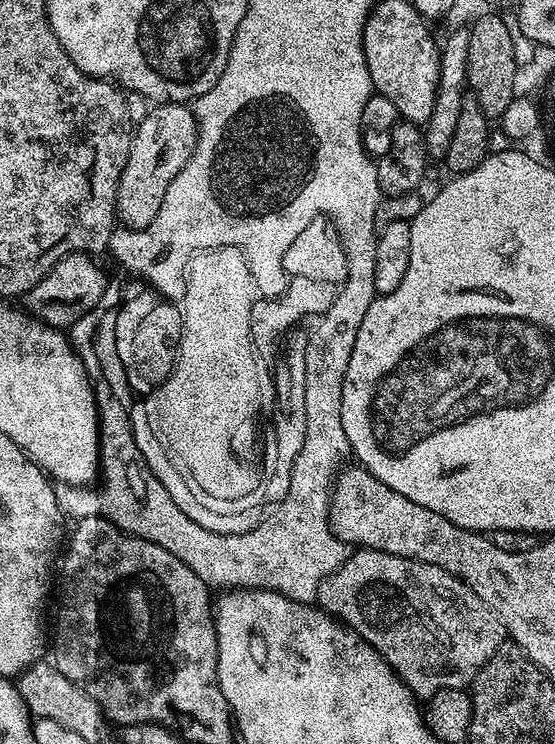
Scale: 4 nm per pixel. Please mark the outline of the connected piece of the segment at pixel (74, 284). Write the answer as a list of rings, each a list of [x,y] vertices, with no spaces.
[[[71,252],[62,257],[56,265],[22,297],[23,311],[36,317],[52,328],[68,330],[76,321],[95,308],[110,287],[110,281],[104,277],[100,269],[99,259],[93,258],[87,252]]]

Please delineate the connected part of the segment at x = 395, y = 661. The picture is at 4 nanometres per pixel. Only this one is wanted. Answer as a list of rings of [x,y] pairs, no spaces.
[[[360,548],[359,550],[353,551],[348,559],[344,561],[341,568],[331,572],[331,574],[320,583],[320,589],[316,595],[315,603],[323,608],[329,616],[339,620],[341,624],[351,628],[353,632],[357,632],[367,644],[374,646],[374,650],[378,650],[380,657],[396,671],[396,675],[402,678],[404,685],[407,686],[417,698],[424,702],[427,702],[434,694],[438,694],[438,690],[446,690],[447,688],[467,689],[472,681],[476,679],[476,675],[484,669],[485,662],[491,658],[494,650],[498,650],[498,646],[505,643],[506,640],[504,624],[494,614],[494,610],[490,610],[490,606],[486,606],[486,602],[482,602],[482,598],[478,598],[478,594],[476,594],[474,590],[470,590],[470,586],[462,583],[457,576],[433,564],[418,562],[410,558],[402,558],[394,554],[386,554],[373,548]]]

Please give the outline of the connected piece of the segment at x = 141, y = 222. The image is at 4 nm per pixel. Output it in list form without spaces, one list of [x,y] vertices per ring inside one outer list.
[[[187,103],[156,104],[144,117],[139,117],[132,133],[130,154],[122,170],[116,195],[116,214],[119,223],[133,230],[150,226],[162,207],[162,198],[170,190],[170,182],[186,166],[196,149],[198,129],[196,116]]]

